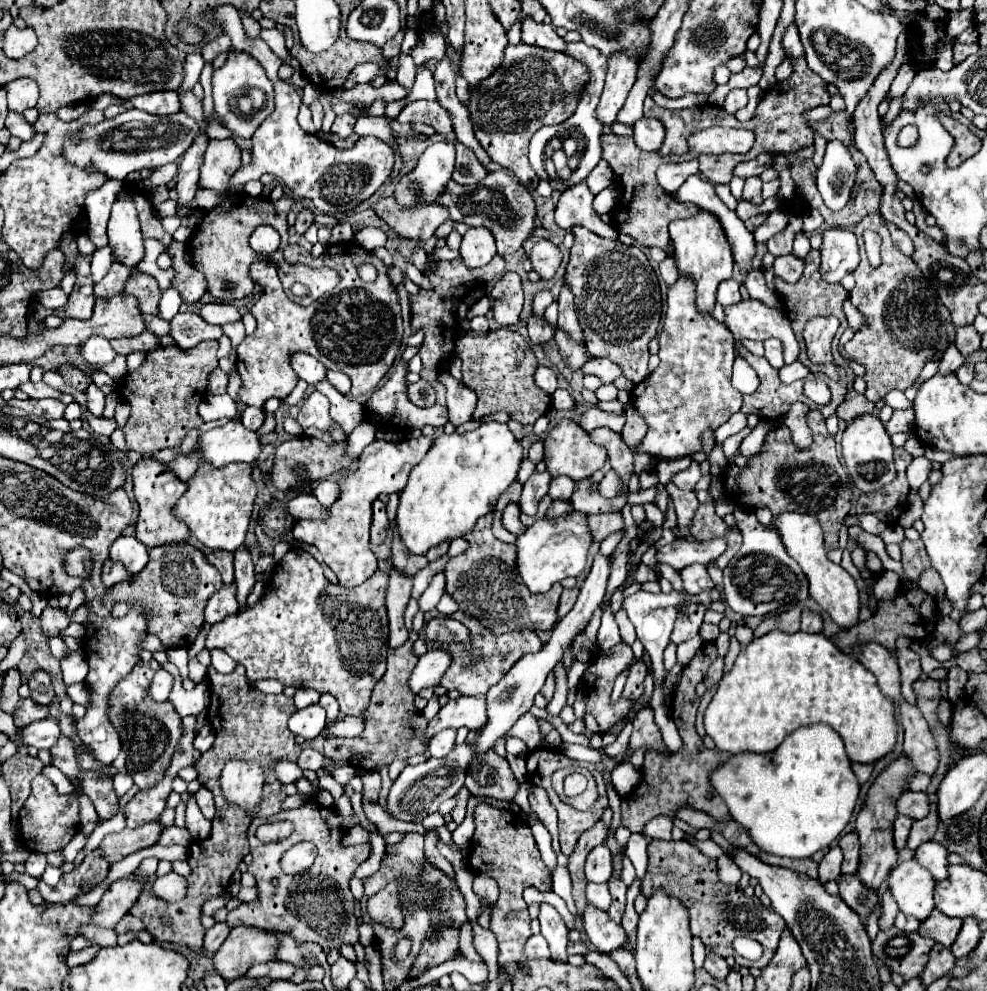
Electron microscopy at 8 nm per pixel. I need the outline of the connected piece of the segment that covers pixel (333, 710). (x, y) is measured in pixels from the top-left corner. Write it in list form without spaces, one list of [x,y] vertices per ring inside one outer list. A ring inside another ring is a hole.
[[[322,695],[318,703],[324,707],[328,717],[338,717],[338,713],[340,713],[338,711],[338,701],[332,695]]]

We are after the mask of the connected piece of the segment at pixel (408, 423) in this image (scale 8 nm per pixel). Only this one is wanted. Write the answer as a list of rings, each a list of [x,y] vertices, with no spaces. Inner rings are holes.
[[[400,361],[390,375],[390,379],[372,393],[372,397],[364,403],[366,413],[380,413],[380,423],[390,427],[390,425],[400,425],[408,429],[422,429],[424,425],[432,427],[444,427],[448,423],[448,411],[442,405],[434,407],[416,407],[410,403],[406,395],[406,363]]]

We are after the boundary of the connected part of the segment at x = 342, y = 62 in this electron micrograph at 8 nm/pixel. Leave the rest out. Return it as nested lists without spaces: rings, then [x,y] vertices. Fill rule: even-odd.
[[[342,27],[342,33],[340,33],[336,45],[330,47],[328,51],[320,53],[320,55],[314,55],[314,53],[310,53],[310,51],[306,51],[306,49],[298,49],[298,47],[300,47],[300,43],[294,41],[294,49],[290,49],[292,57],[296,57],[296,59],[300,61],[300,67],[302,67],[302,71],[304,71],[304,75],[308,77],[308,81],[312,81],[312,83],[314,83],[318,89],[322,89],[322,91],[340,89],[340,87],[344,85],[344,81],[348,79],[348,75],[352,73],[352,69],[354,69],[356,65],[360,65],[360,63],[366,63],[366,61],[380,63],[384,75],[386,75],[386,71],[388,71],[388,61],[384,61],[380,47],[370,45],[370,43],[352,41],[352,39],[344,33],[344,27]]]

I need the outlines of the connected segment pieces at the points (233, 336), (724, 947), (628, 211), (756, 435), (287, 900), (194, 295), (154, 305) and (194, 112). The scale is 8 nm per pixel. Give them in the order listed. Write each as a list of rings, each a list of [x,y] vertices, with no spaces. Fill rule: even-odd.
[[[238,321],[238,323],[230,323],[230,325],[226,325],[224,327],[224,333],[230,337],[230,341],[232,341],[232,347],[236,349],[240,343],[242,343],[242,339],[244,339],[244,325],[242,325],[242,321]]]
[[[652,839],[648,843],[648,871],[642,879],[642,893],[650,897],[658,889],[670,891],[670,895],[676,895],[682,901],[682,905],[690,913],[692,933],[704,941],[708,951],[718,951],[718,955],[722,957],[734,957],[738,965],[758,967],[758,969],[766,967],[766,963],[770,963],[770,959],[774,957],[780,935],[786,927],[782,917],[774,909],[764,907],[758,897],[746,897],[736,885],[724,885],[718,879],[716,861],[702,855],[690,841]],[[718,909],[720,909],[720,915],[718,915]],[[736,937],[750,937],[762,943],[764,955],[758,961],[748,961],[740,957],[732,947],[732,941]]]
[[[602,135],[602,159],[610,165],[610,169],[616,175],[618,185],[624,189],[624,197],[620,201],[620,209],[614,211],[614,225],[618,227],[620,233],[626,233],[634,237],[640,245],[646,247],[660,247],[668,249],[668,223],[674,219],[684,219],[690,217],[698,211],[696,205],[692,203],[678,203],[672,199],[670,193],[666,193],[658,181],[656,181],[656,169],[664,161],[686,161],[684,155],[674,155],[674,157],[660,157],[660,153],[646,153],[636,147],[632,137],[616,137],[616,135]]]
[[[758,423],[758,427],[742,441],[742,445],[740,445],[740,449],[738,449],[738,453],[740,455],[744,455],[746,459],[748,457],[752,457],[752,455],[756,455],[758,451],[760,451],[760,447],[762,447],[762,443],[764,443],[764,437],[766,437],[766,433],[770,431],[770,423]]]
[[[306,801],[302,807],[296,807],[292,811],[280,811],[268,819],[254,817],[252,825],[248,827],[250,853],[254,855],[254,861],[248,865],[248,871],[256,877],[256,887],[260,895],[256,901],[242,903],[238,909],[230,911],[226,921],[230,921],[232,927],[248,925],[248,927],[258,927],[266,931],[282,931],[294,937],[298,943],[318,943],[320,947],[324,947],[324,951],[340,949],[344,943],[356,945],[358,943],[358,921],[354,915],[356,905],[350,893],[350,879],[354,877],[356,867],[364,863],[372,853],[370,843],[364,843],[364,845],[342,843],[348,829],[356,823],[358,823],[356,813],[352,815],[352,821],[346,823],[334,809],[326,809],[316,801]],[[280,819],[294,821],[298,831],[292,833],[292,837],[288,837],[282,843],[270,843],[270,845],[260,843],[254,835],[256,829],[264,823],[274,823]],[[300,841],[318,843],[318,855],[306,873],[290,877],[282,871],[280,859],[292,845]],[[272,881],[278,881],[278,883],[274,885]]]
[[[174,240],[168,253],[172,257],[172,267],[176,271],[176,275],[172,279],[172,287],[178,289],[184,303],[188,303],[188,305],[198,303],[200,297],[206,293],[206,279],[196,267],[186,263],[186,244]]]
[[[142,273],[142,275],[138,275],[138,279],[134,279],[134,275],[132,275],[130,281],[126,283],[124,293],[134,295],[136,299],[140,299],[142,313],[158,315],[158,301],[162,297],[162,289],[158,287],[158,283],[152,275]]]
[[[188,91],[188,93],[184,93],[182,95],[182,99],[180,99],[180,103],[182,103],[182,111],[186,113],[186,115],[190,115],[196,123],[198,123],[198,127],[202,129],[204,127],[204,113],[202,113],[202,99],[198,99],[198,97],[194,97],[194,93],[192,91]]]

